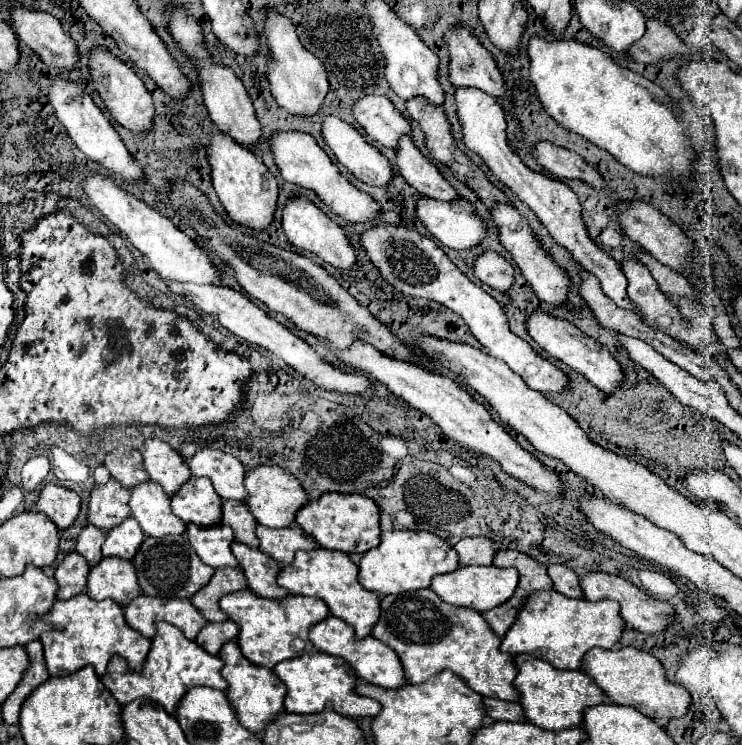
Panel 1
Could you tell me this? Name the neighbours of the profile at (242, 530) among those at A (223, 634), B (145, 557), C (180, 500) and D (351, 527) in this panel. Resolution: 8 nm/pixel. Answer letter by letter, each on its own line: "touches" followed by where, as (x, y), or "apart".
A: apart
B: apart
C: touches (222, 511)
D: apart

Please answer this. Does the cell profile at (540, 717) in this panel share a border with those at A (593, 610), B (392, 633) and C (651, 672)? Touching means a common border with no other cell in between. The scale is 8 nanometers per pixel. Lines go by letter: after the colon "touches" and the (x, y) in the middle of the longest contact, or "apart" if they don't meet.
A: touches (548, 662)
B: touches (515, 678)
C: touches (595, 683)

